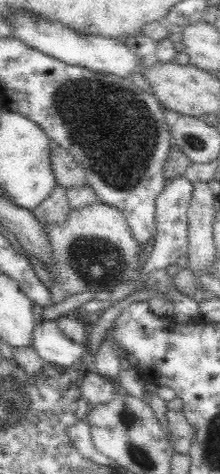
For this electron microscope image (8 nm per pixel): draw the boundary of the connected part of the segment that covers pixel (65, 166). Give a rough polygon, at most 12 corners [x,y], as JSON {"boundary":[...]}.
{"boundary":[[51,141],[51,166],[65,189],[85,186],[84,168]]}

